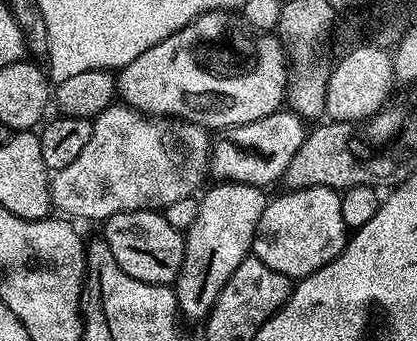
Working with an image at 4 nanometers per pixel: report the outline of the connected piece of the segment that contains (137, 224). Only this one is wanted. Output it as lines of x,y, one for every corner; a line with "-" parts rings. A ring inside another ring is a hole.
161,210
121,211
108,217
101,224
101,238
105,239
112,257
116,257
116,265
128,273
128,277
136,277
136,281
170,285
177,280
186,241
183,232
172,229
168,225
165,214

